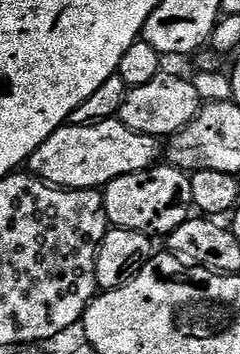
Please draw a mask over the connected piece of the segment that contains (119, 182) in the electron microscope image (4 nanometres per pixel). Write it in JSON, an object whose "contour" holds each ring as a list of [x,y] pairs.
{"contour":[[[155,163],[132,175],[120,175],[101,190],[106,220],[113,228],[169,235],[195,212],[191,174],[169,163]]]}

